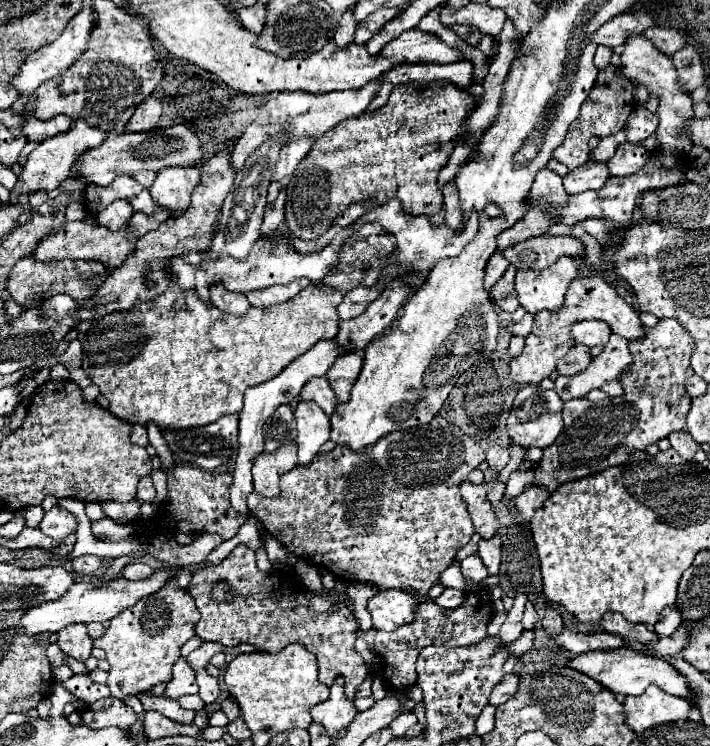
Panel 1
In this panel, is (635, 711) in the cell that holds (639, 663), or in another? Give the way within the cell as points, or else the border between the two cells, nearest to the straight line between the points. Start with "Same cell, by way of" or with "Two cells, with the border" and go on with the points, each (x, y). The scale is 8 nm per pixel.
Two cells, with the border (626, 695), (639, 696), (651, 685), (656, 685), (668, 692), (668, 694), (681, 696), (692, 701)

